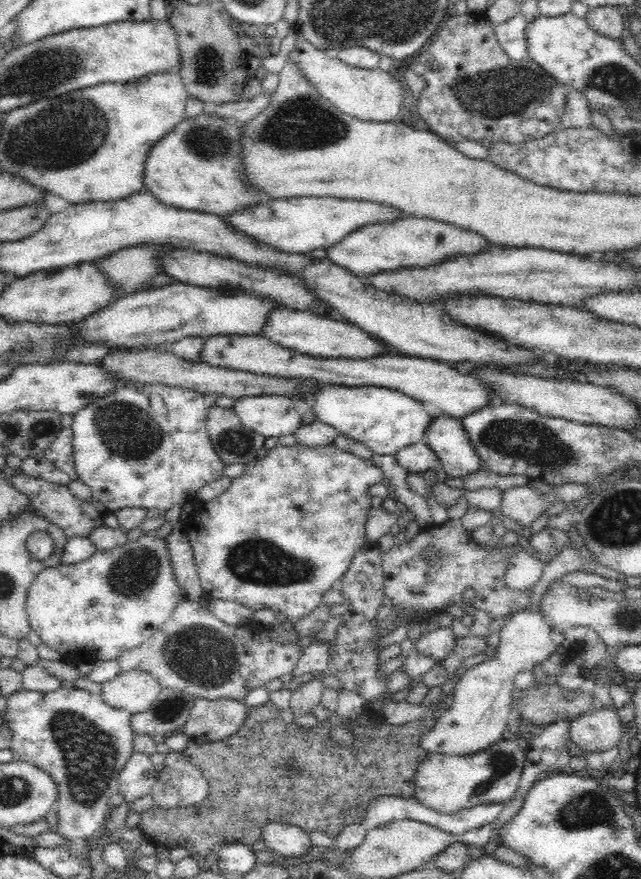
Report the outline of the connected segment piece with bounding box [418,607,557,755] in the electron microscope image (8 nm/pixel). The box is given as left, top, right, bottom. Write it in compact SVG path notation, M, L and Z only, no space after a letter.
M536 607L526 608L516 613L510 613L505 618L505 623L499 632L499 646L489 651L490 659L480 657L466 666L466 672L452 683L450 689L451 699L448 705L436 716L434 727L423 735L418 745L428 753L441 752L442 754L472 754L478 750L484 750L486 746L494 744L496 740L503 738L507 730L509 718L515 716L513 712L513 691L515 677L525 670L534 670L538 664L547 660L554 654L557 644L550 637L553 630L546 624L542 614Z

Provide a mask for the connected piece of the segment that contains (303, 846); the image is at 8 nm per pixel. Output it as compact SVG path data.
M270 823L262 826L262 836L266 848L273 850L275 856L302 856L312 842L309 833L303 828L290 825Z

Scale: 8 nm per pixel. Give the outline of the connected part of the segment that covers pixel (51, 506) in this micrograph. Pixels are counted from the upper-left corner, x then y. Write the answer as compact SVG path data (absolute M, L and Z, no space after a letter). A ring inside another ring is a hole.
M16 471L16 473L9 476L8 483L12 484L12 488L22 492L30 499L30 504L35 507L36 512L39 512L52 524L62 528L64 536L68 539L91 536L94 529L104 525L103 518L110 512L96 498L91 501L76 499L65 484L34 478L20 471Z

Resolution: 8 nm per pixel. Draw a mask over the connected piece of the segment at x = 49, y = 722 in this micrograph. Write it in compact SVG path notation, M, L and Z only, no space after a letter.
M58 688L52 692L18 690L7 697L4 722L11 736L10 750L14 761L22 761L37 766L48 773L58 790L55 803L59 822L54 831L64 840L85 842L93 834L98 834L109 825L110 796L120 793L119 776L133 753L135 735L130 727L133 716L126 710L116 710L107 706L101 696L94 696L78 688Z

